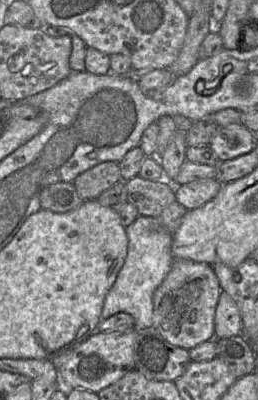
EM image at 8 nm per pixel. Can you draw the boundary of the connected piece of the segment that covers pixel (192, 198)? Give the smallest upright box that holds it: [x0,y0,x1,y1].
[174,179,221,211]

